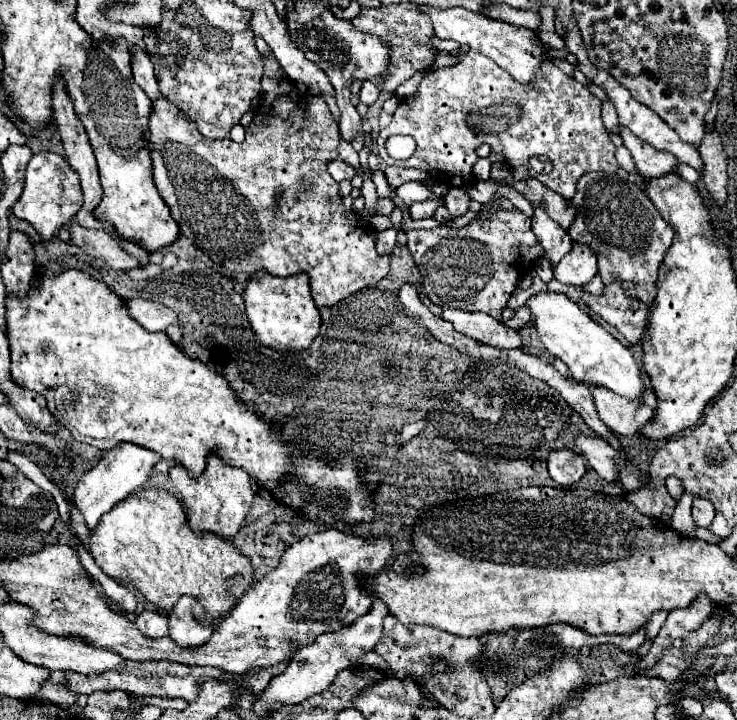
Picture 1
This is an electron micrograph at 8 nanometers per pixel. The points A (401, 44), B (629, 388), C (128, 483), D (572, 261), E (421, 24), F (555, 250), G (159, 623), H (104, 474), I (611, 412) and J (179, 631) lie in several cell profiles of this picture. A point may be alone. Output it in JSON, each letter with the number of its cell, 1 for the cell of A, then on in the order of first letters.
{"A":1,"B":2,"C":3,"D":4,"E":1,"F":5,"G":6,"H":3,"I":7,"J":8}

